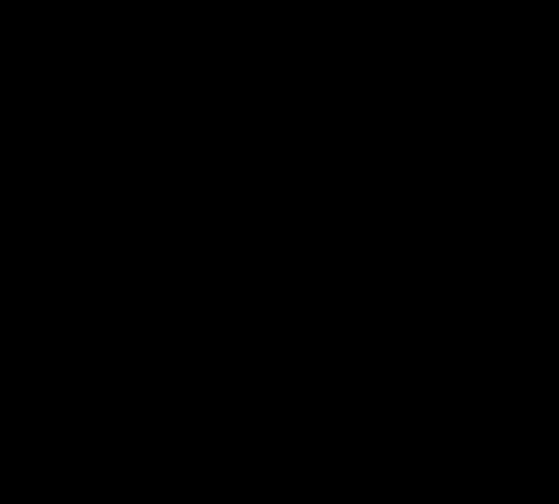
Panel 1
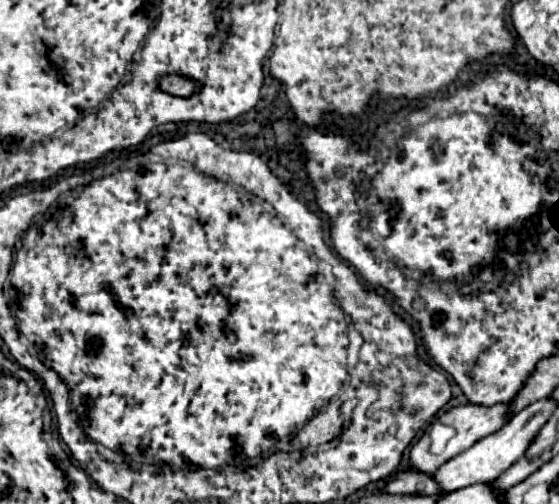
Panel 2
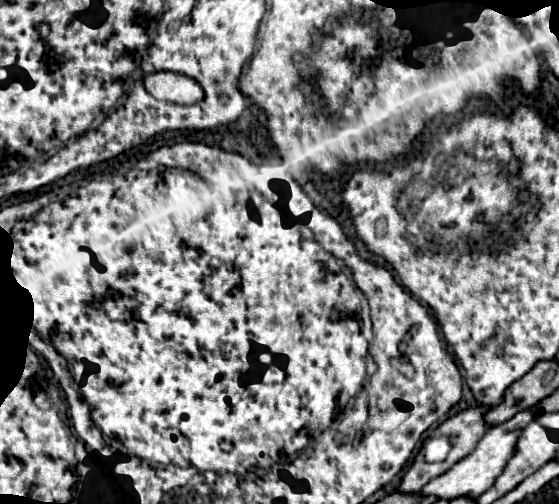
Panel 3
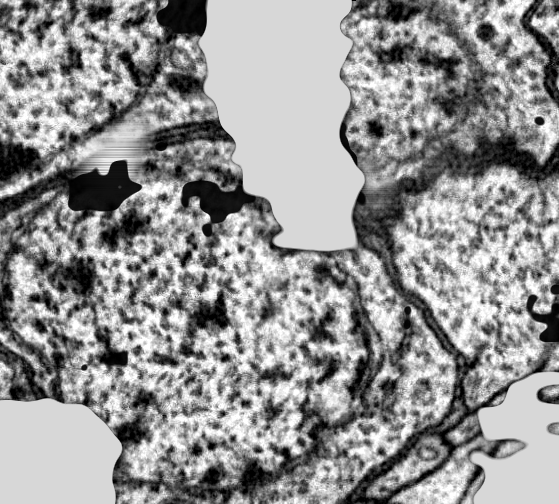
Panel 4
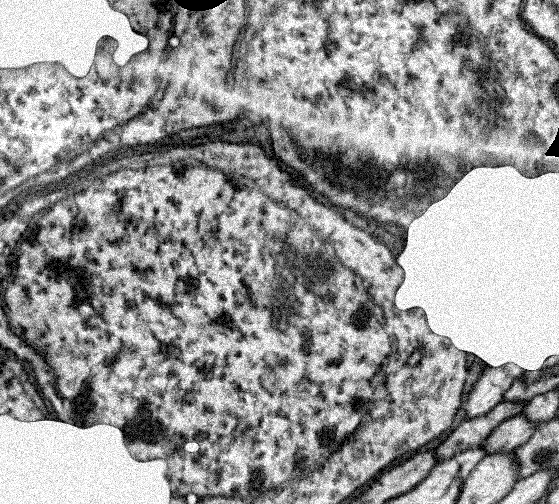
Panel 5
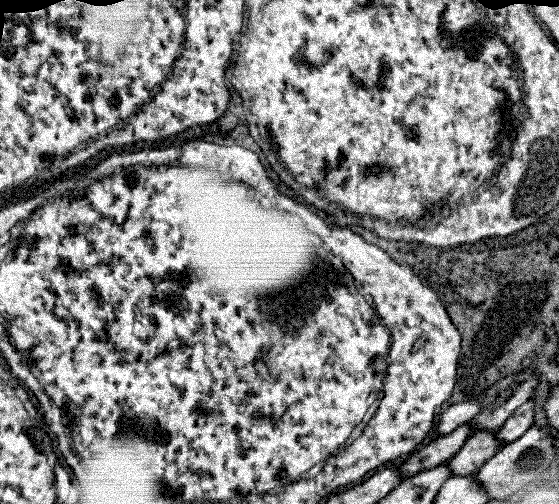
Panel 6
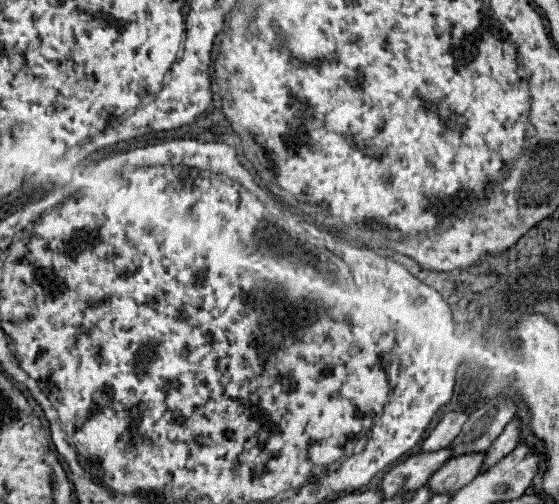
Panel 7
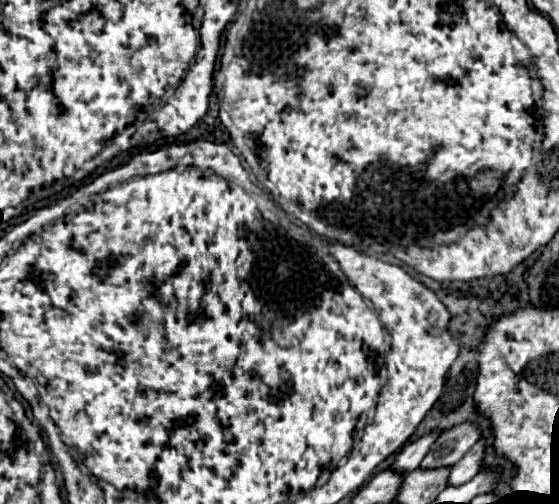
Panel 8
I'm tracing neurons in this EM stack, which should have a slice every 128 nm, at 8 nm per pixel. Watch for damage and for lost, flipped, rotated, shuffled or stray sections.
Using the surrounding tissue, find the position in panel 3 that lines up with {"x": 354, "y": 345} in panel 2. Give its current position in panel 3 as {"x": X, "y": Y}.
{"x": 359, "y": 337}

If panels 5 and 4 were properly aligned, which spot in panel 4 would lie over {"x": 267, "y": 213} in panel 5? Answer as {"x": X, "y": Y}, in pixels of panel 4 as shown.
{"x": 259, "y": 212}

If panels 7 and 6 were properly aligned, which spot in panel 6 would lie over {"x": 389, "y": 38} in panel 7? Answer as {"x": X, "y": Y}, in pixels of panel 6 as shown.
{"x": 394, "y": 40}

